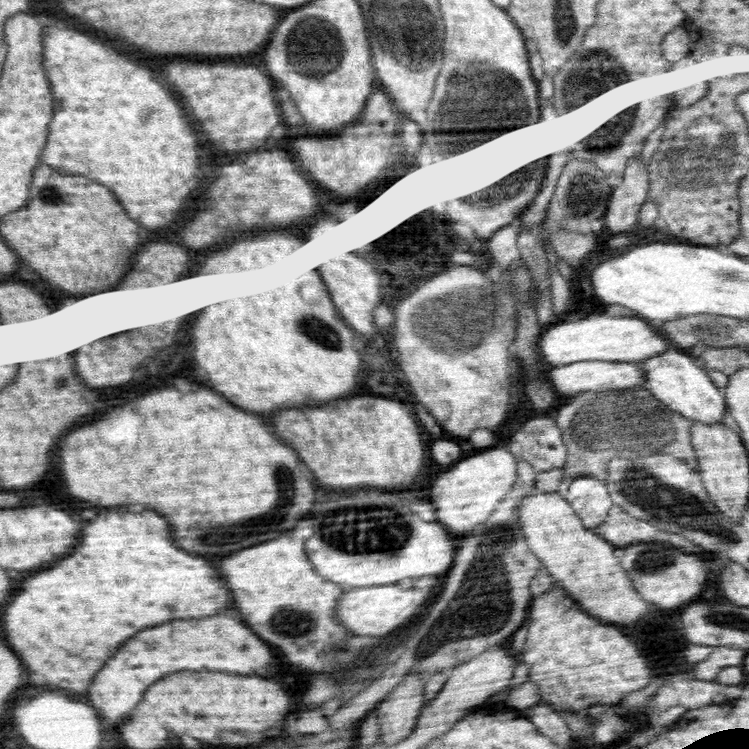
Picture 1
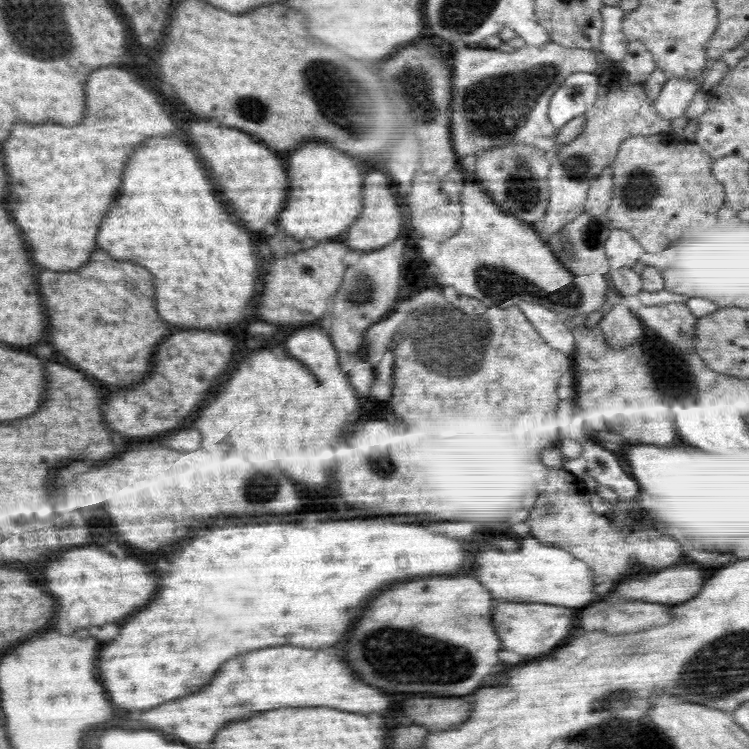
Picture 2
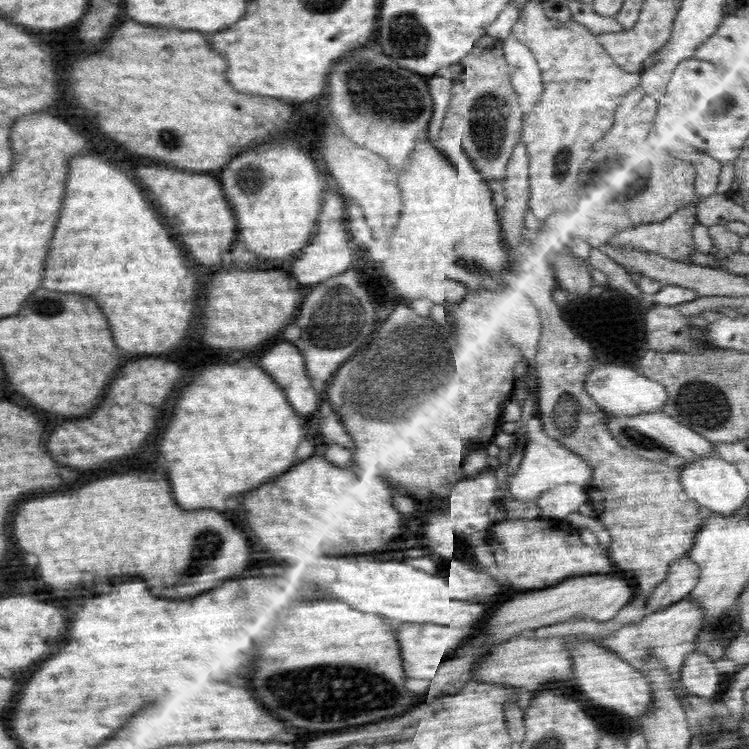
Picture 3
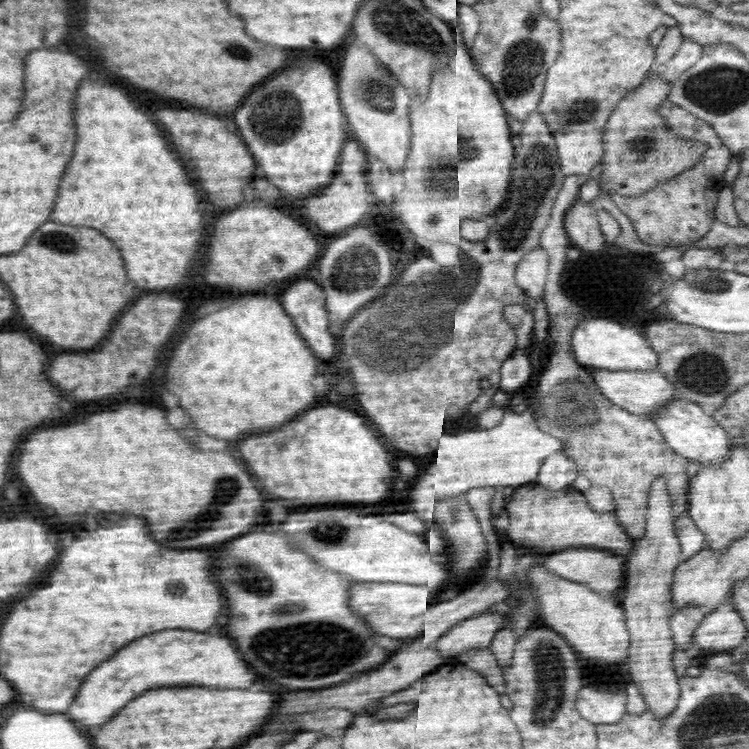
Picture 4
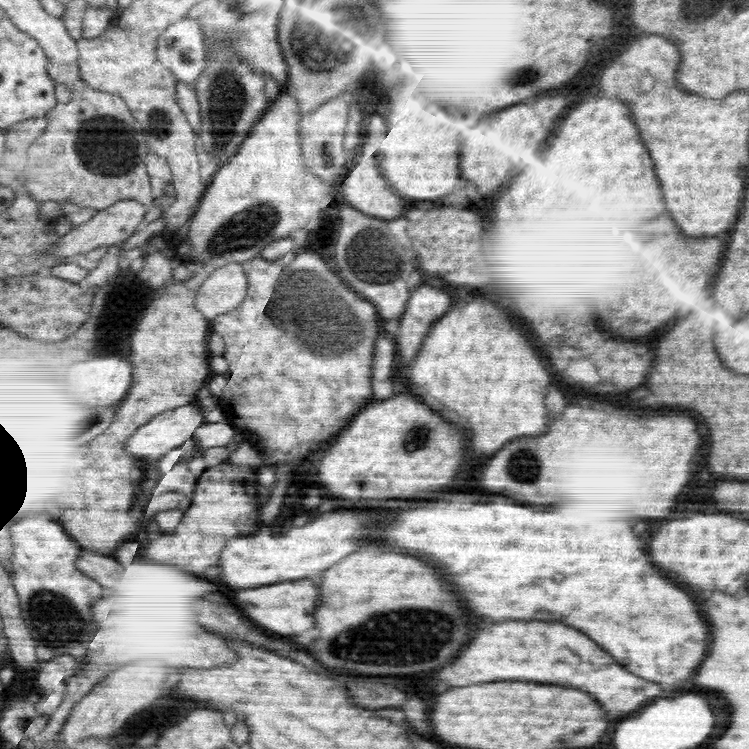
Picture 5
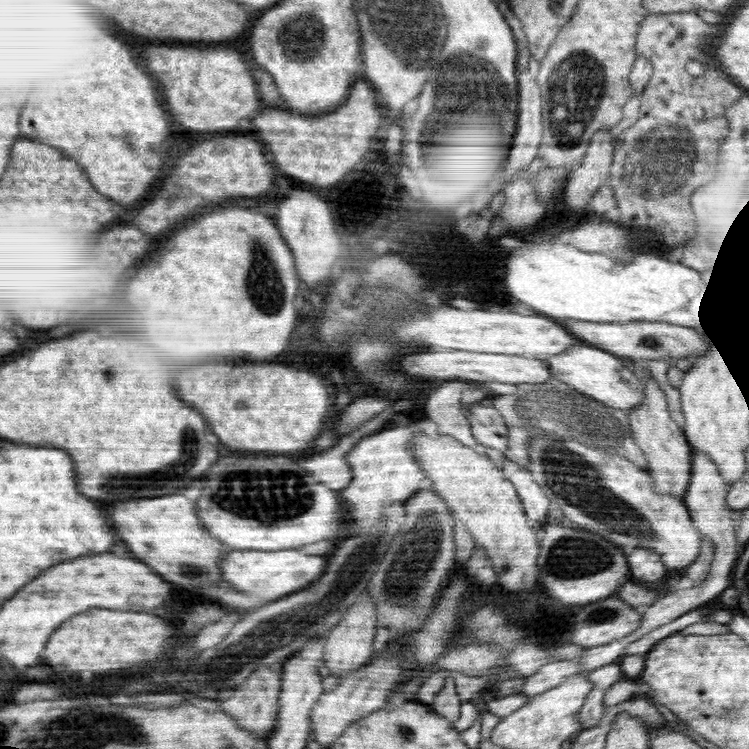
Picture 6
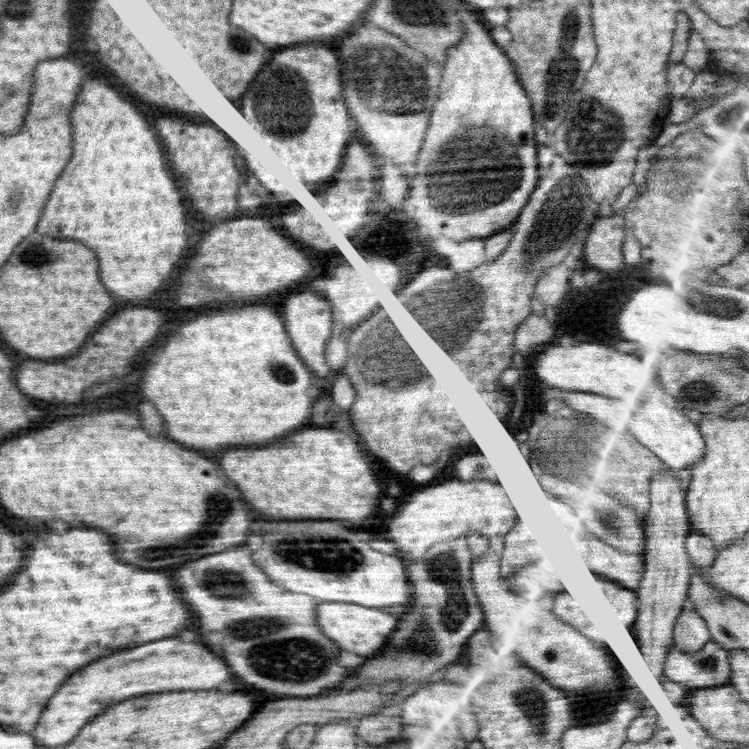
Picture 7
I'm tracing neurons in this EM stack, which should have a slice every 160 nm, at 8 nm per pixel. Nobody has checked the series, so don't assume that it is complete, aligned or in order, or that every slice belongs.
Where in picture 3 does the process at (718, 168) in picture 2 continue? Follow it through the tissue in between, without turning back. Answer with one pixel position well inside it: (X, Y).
(710, 170)

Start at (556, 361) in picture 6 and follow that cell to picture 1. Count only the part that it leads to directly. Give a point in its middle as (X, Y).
(672, 377)

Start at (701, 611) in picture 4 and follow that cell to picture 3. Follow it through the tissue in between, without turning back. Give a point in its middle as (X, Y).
(700, 678)

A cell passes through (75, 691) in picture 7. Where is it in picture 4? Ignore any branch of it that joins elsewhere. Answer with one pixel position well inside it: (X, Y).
(176, 658)

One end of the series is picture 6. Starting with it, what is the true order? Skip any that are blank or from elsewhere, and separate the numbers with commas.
6, 1, 7, 4, 3, 5, 2

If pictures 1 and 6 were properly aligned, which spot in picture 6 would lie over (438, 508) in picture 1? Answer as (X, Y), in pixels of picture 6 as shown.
(362, 477)

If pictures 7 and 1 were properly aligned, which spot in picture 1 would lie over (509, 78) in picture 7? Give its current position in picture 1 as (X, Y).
(509, 44)

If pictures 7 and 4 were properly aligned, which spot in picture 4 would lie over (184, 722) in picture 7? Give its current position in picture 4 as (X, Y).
(189, 707)

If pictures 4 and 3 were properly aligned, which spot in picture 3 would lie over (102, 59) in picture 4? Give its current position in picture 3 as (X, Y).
(69, 118)

